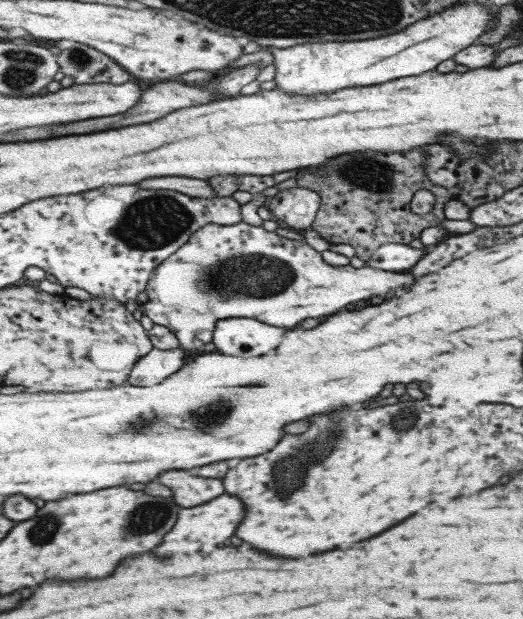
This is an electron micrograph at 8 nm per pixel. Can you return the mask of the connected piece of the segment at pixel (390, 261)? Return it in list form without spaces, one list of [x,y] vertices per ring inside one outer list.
[[[384,244],[375,251],[370,262],[370,268],[386,272],[410,272],[413,267],[427,254],[429,248],[411,248],[406,244]]]

